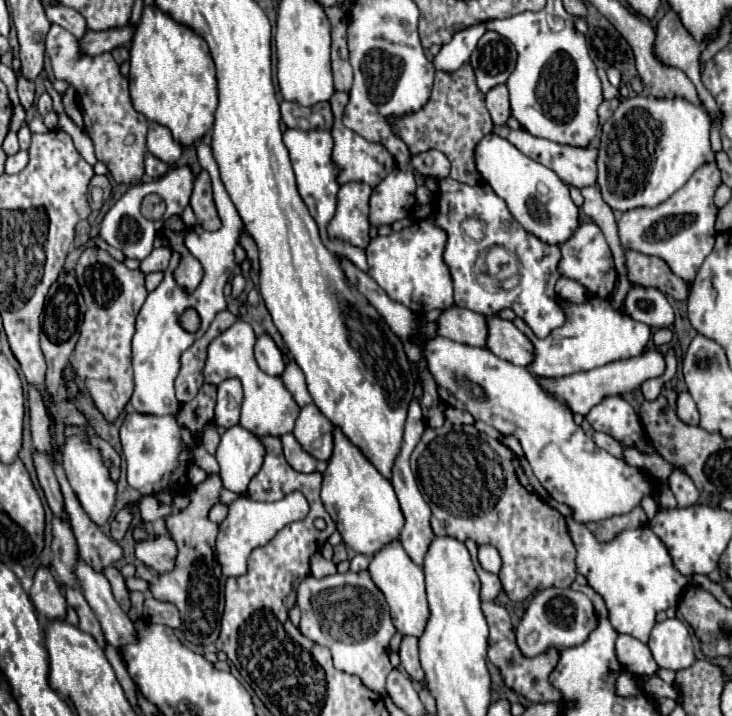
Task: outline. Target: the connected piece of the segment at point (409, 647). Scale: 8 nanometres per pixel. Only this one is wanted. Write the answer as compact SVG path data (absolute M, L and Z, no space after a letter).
M404 637L400 647L400 665L406 669L406 673L414 679L424 683L424 671L420 667L418 659L418 639L416 637Z

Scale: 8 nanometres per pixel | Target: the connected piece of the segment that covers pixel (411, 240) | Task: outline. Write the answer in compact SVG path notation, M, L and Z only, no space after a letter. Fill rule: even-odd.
M432 217L420 219L414 225L392 233L388 237L376 237L366 249L368 275L388 293L390 299L404 303L414 313L422 315L432 309L448 309L454 305L452 275L444 261L446 231L440 229ZM414 301L422 303L414 303Z

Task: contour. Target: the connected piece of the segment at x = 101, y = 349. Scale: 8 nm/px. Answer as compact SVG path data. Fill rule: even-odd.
M98 247L84 249L74 271L86 301L86 315L72 357L72 369L88 389L94 407L108 423L114 423L132 397L130 341L134 335L136 315L148 295L145 274L140 269L128 269L108 251Z

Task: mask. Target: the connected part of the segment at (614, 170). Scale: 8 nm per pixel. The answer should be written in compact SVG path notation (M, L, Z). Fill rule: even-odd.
M628 97L622 99L614 115L604 123L598 149L598 187L604 201L618 211L656 207L678 191L700 165L714 159L710 149L710 115L704 107L696 107L686 99ZM648 117L658 123L660 131L660 137L654 143L654 153L650 153ZM650 155L654 155L652 165Z

